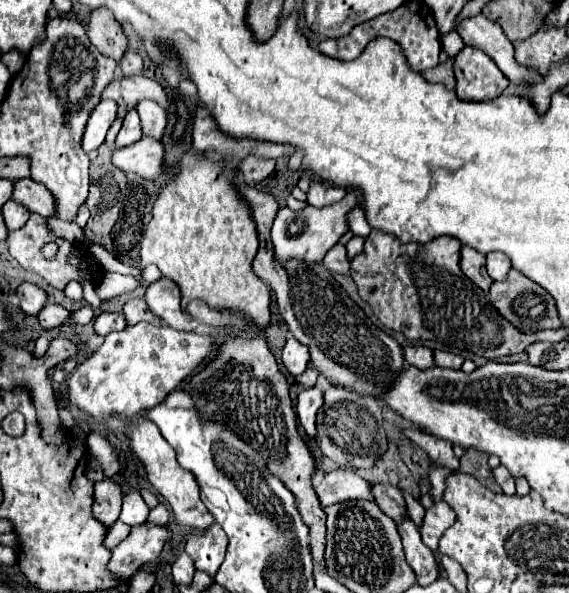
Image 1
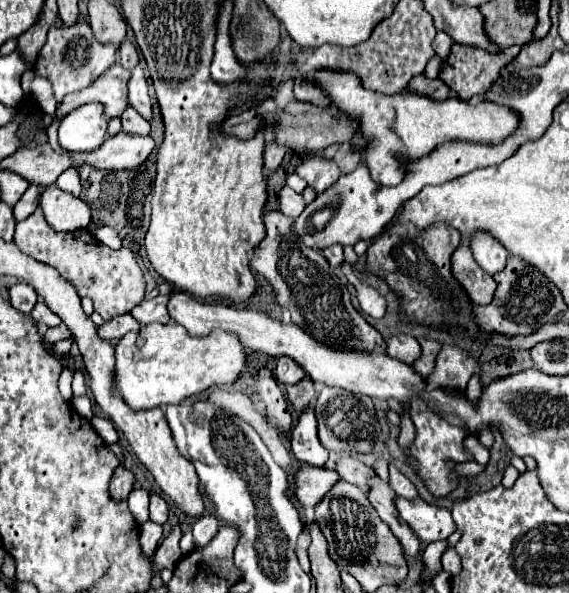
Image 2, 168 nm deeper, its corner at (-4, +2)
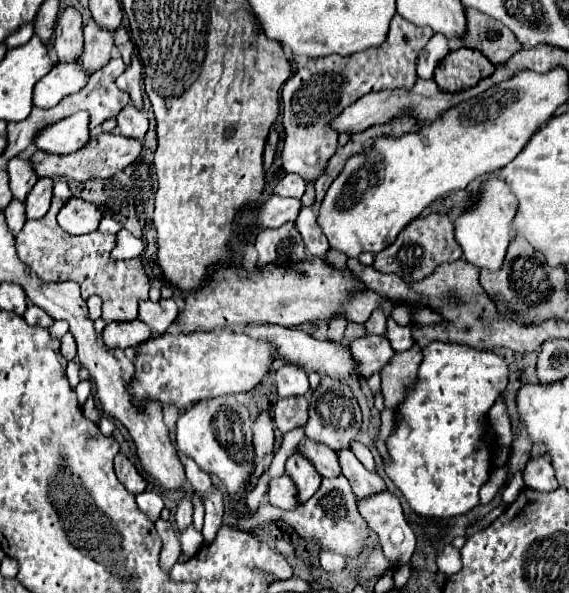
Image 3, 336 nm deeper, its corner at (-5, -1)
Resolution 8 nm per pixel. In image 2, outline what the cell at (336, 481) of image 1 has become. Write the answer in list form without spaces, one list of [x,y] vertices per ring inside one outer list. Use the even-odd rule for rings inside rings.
[[[300,467],[296,473],[296,489],[294,495],[304,507],[316,507],[324,495],[340,481],[336,469],[328,467]]]

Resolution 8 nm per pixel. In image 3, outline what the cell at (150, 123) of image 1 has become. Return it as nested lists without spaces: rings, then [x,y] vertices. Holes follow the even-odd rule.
[[[133,56],[131,58],[131,64],[127,66],[127,70],[115,80],[117,88],[127,92],[133,100],[133,104],[137,108],[143,108],[143,94],[141,94],[141,64],[139,60]]]

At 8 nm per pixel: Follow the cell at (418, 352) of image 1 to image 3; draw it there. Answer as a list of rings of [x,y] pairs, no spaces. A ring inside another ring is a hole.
[[[361,336],[349,342],[351,358],[357,362],[357,374],[367,380],[373,372],[381,372],[395,354],[385,336]]]

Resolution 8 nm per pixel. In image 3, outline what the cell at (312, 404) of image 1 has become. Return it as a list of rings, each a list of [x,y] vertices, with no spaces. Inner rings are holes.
[[[293,454],[285,464],[285,472],[291,476],[293,484],[297,486],[299,504],[305,504],[317,492],[317,488],[321,484],[321,476],[317,476],[317,472],[313,472],[313,468],[309,468],[309,462],[303,456]]]

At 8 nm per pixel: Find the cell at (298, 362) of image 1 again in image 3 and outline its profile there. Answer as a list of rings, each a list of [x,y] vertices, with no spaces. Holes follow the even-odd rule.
[[[281,366],[277,370],[277,394],[279,398],[303,396],[309,392],[309,380],[303,368],[299,366]]]

